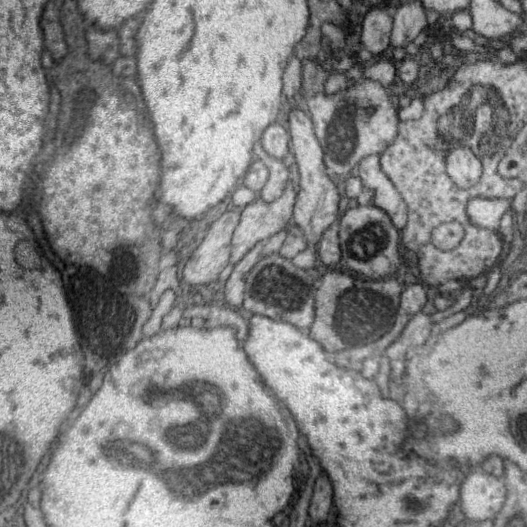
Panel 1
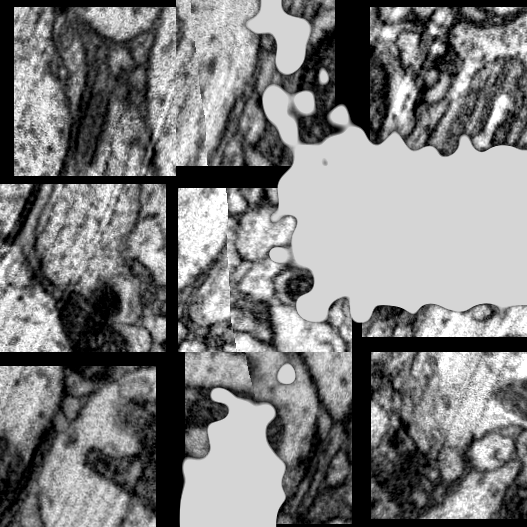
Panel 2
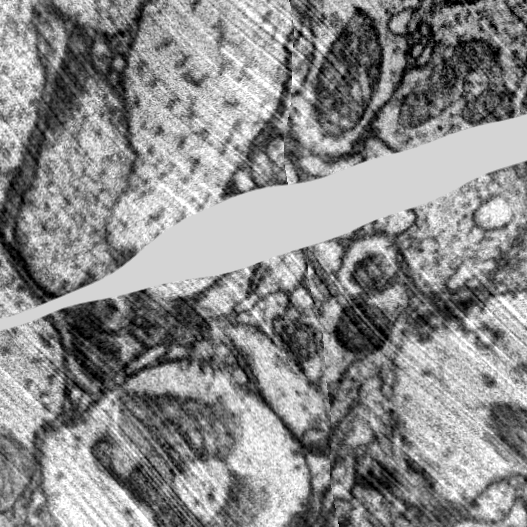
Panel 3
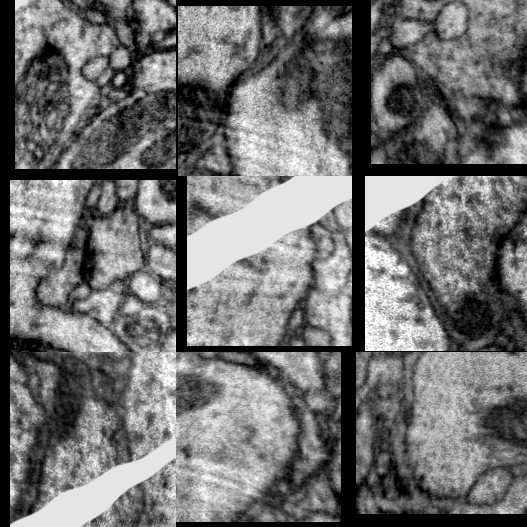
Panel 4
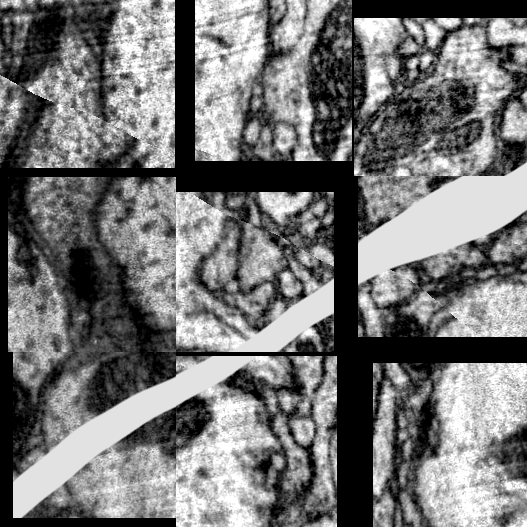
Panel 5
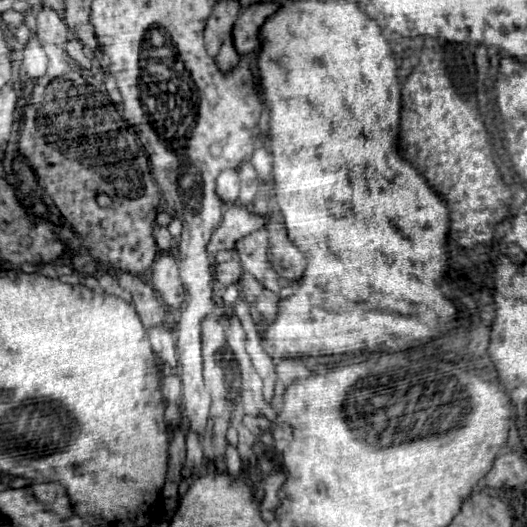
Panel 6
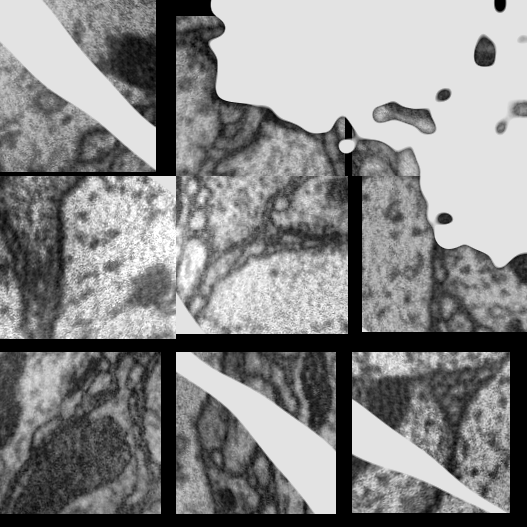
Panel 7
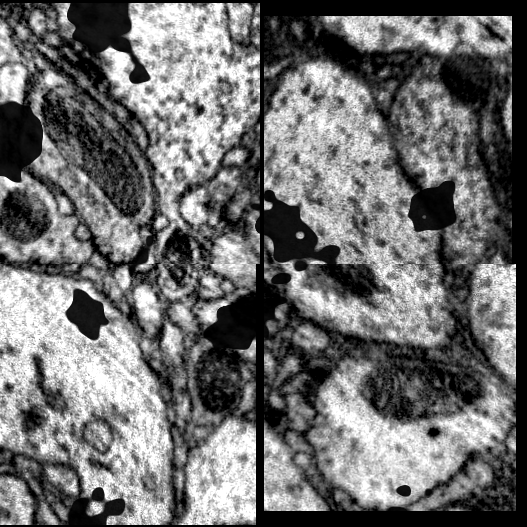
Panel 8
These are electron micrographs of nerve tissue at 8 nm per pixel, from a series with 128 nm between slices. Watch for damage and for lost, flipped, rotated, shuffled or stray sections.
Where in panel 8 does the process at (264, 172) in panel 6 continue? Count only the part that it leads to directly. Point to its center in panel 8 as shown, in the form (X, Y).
(235, 157)

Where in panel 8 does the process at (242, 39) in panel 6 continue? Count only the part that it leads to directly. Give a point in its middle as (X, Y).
(273, 34)

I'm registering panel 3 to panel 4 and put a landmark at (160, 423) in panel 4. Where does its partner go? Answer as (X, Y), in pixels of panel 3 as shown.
(162, 97)

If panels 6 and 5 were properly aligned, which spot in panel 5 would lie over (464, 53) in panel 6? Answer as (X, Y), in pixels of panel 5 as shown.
(31, 24)

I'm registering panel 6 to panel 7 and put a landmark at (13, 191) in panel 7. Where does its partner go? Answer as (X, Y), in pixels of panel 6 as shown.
(497, 183)

